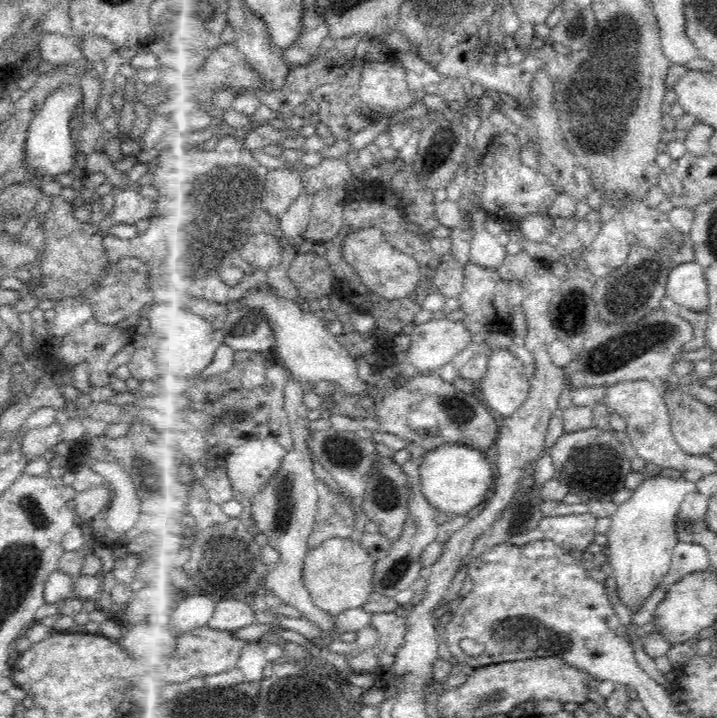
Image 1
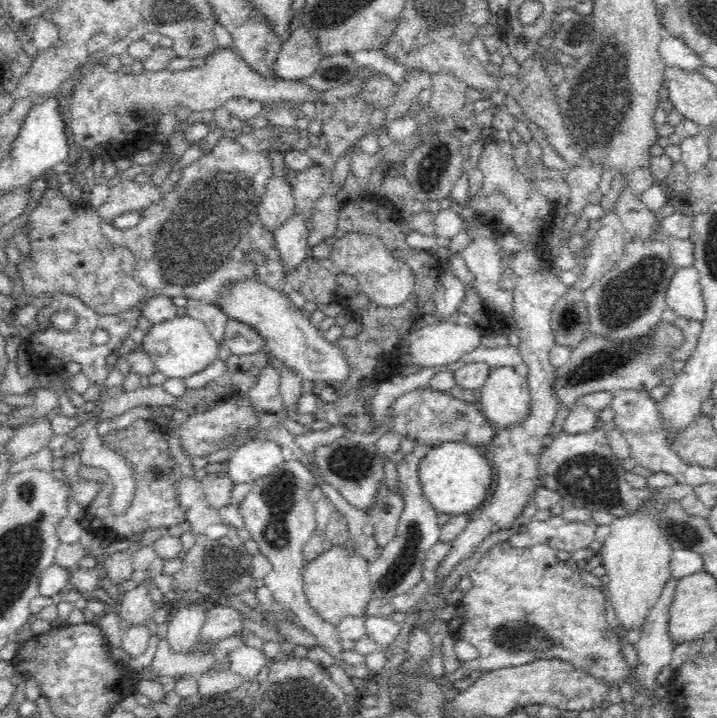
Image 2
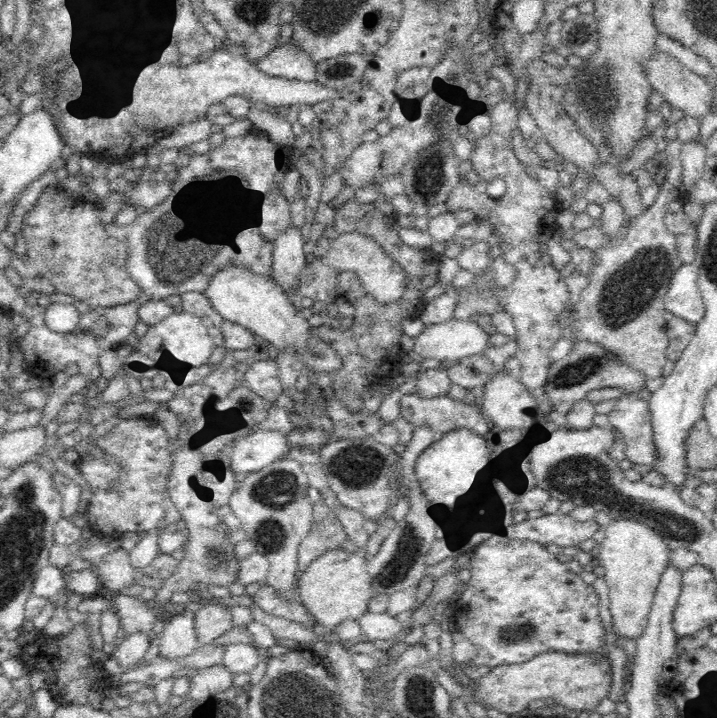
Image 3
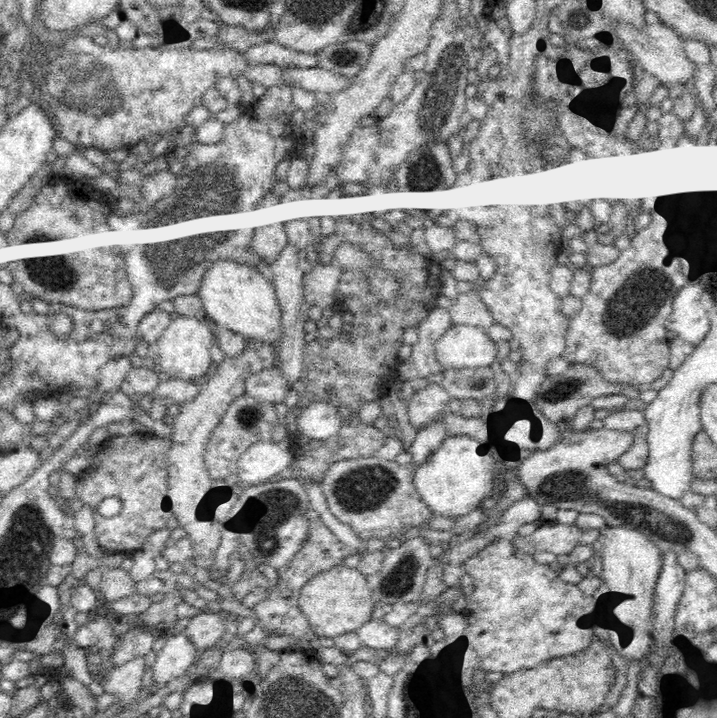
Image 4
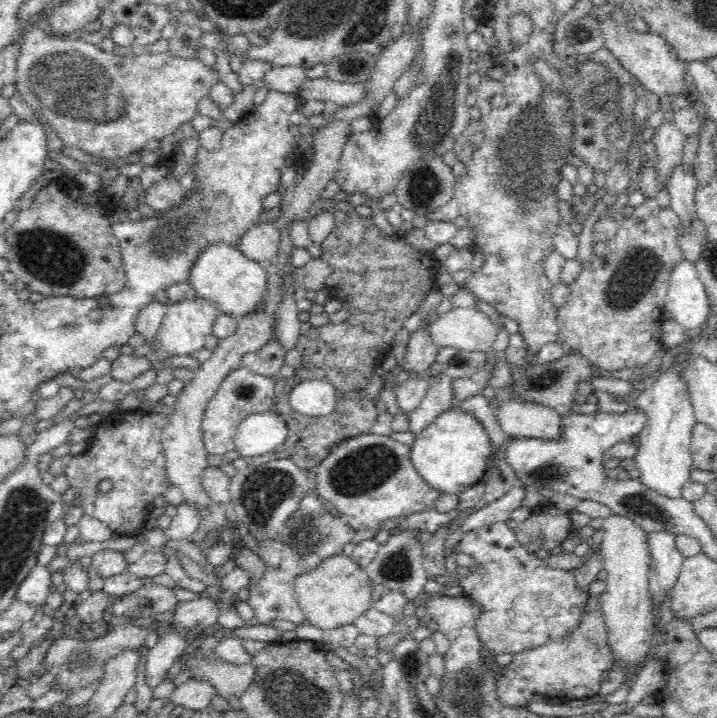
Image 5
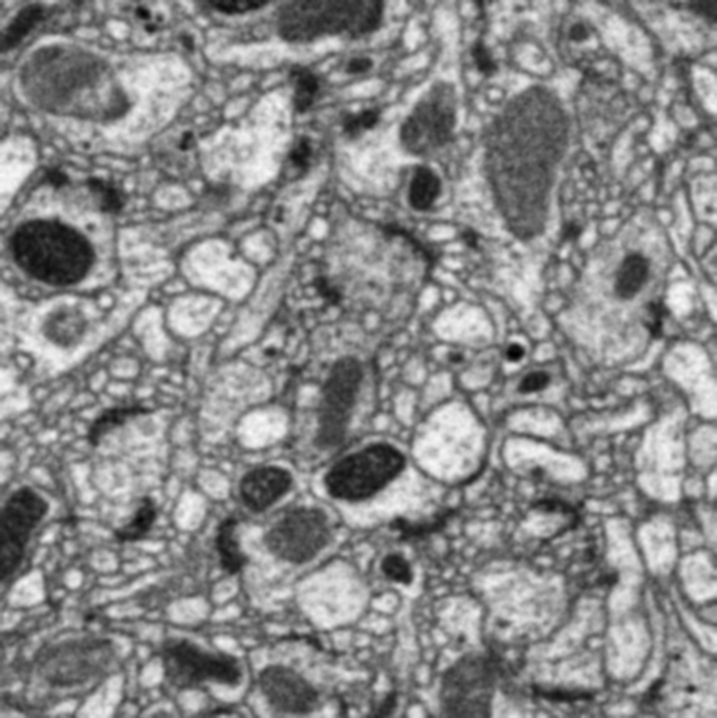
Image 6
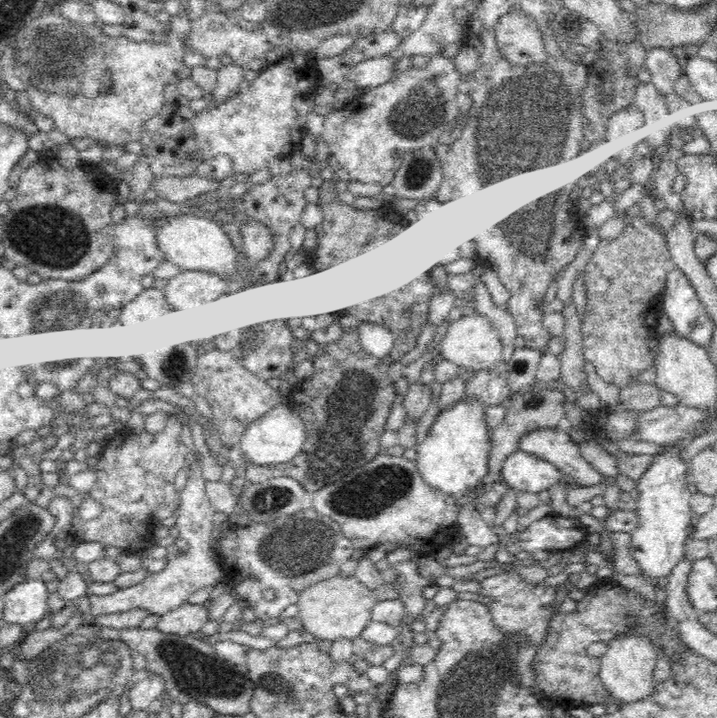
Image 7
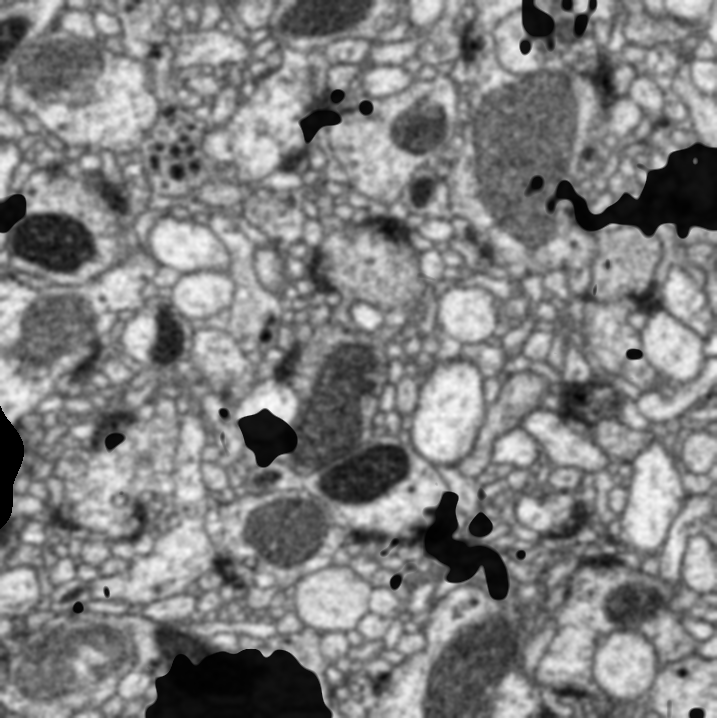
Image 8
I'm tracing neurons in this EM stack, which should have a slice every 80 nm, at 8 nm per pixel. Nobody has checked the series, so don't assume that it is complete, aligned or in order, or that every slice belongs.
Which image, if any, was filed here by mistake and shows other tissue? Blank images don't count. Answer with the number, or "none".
none

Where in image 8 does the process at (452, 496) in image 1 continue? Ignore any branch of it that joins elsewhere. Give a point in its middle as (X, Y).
(451, 409)

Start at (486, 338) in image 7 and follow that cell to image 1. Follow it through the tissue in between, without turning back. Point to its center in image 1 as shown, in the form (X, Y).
(433, 344)

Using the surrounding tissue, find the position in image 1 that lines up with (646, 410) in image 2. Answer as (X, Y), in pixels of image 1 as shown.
(646, 402)

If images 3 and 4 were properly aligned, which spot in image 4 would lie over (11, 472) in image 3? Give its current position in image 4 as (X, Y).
(14, 492)

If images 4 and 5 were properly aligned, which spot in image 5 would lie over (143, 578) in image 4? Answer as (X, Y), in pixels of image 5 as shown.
(141, 561)

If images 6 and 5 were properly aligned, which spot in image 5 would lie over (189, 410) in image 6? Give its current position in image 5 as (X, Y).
(189, 410)

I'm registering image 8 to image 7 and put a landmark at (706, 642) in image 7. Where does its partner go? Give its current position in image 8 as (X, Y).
(702, 631)

